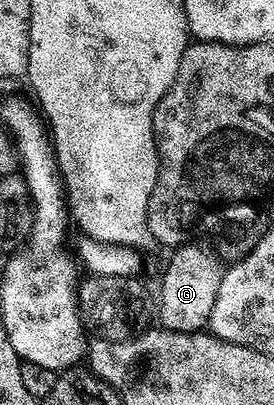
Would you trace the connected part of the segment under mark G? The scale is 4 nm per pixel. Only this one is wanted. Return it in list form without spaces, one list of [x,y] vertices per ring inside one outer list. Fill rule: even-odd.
[[[186,241],[172,252],[169,264],[161,275],[161,323],[167,331],[200,331],[208,324],[211,309],[215,309],[215,297],[219,297],[219,285],[223,263],[216,250],[200,247],[194,241]]]

